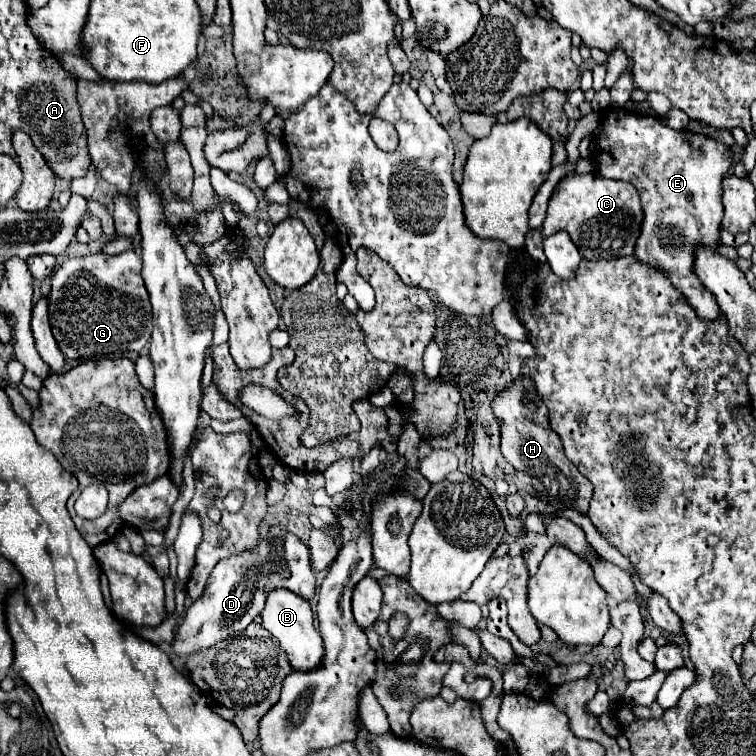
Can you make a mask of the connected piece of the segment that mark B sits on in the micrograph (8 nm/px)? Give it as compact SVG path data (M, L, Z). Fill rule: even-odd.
M277 588L267 594L267 602L265 602L265 610L261 612L261 620L263 620L263 628L279 640L281 648L287 652L289 664L295 670L307 672L307 670L313 670L315 666L321 664L323 640L313 626L313 612L311 612L311 606L305 598L293 594L285 588Z

